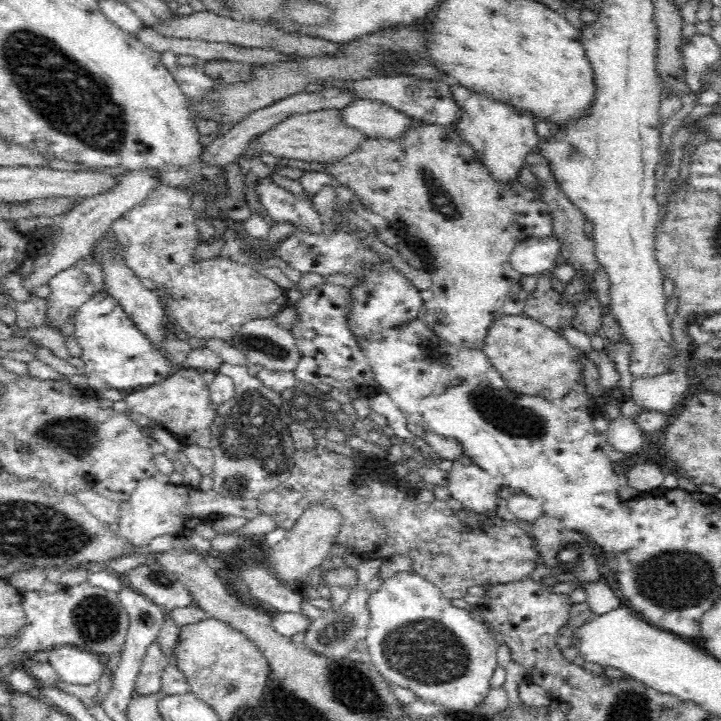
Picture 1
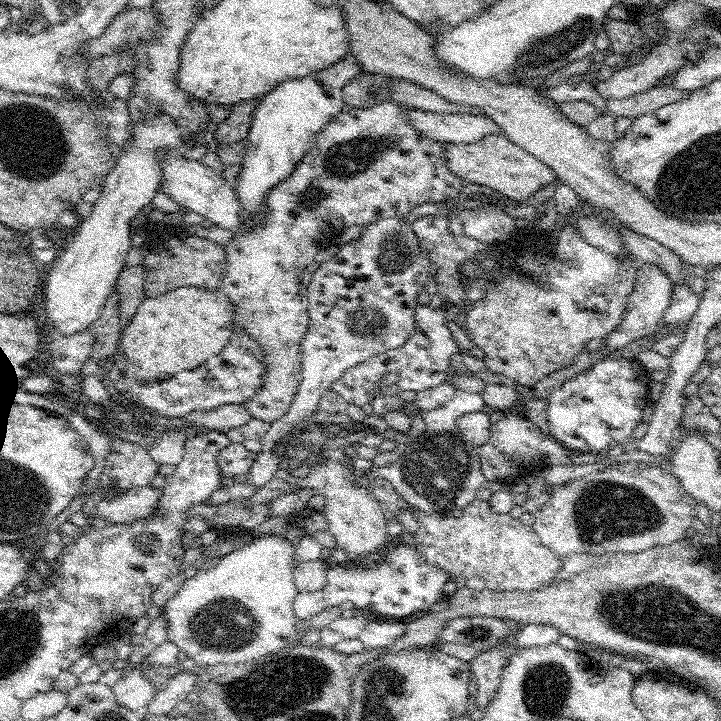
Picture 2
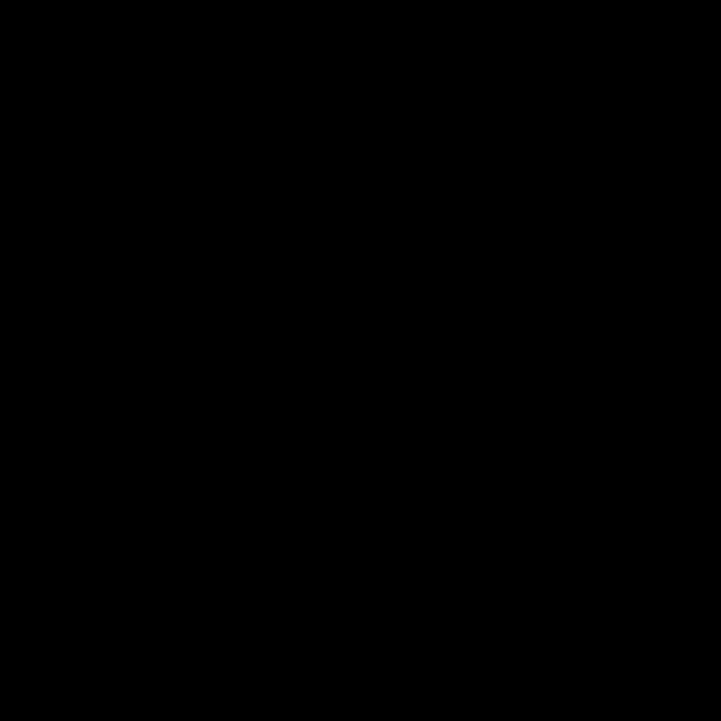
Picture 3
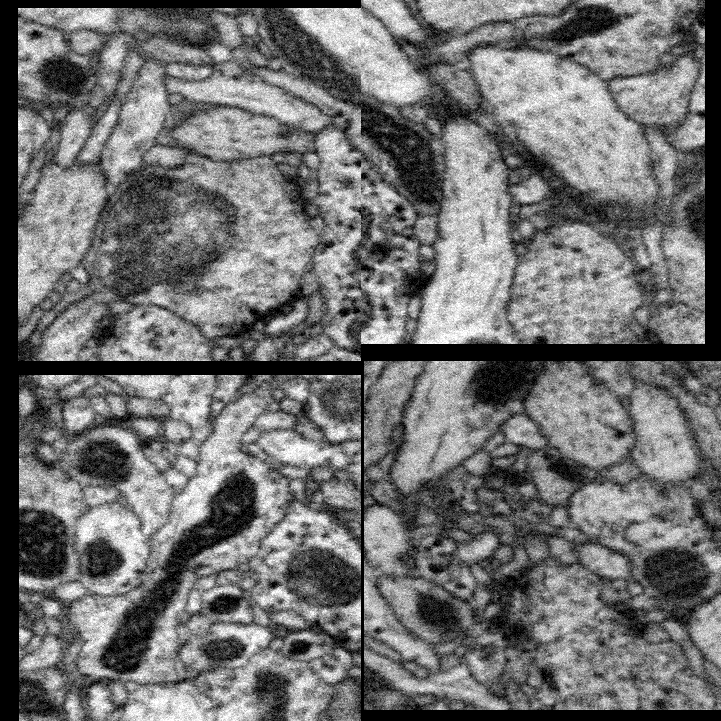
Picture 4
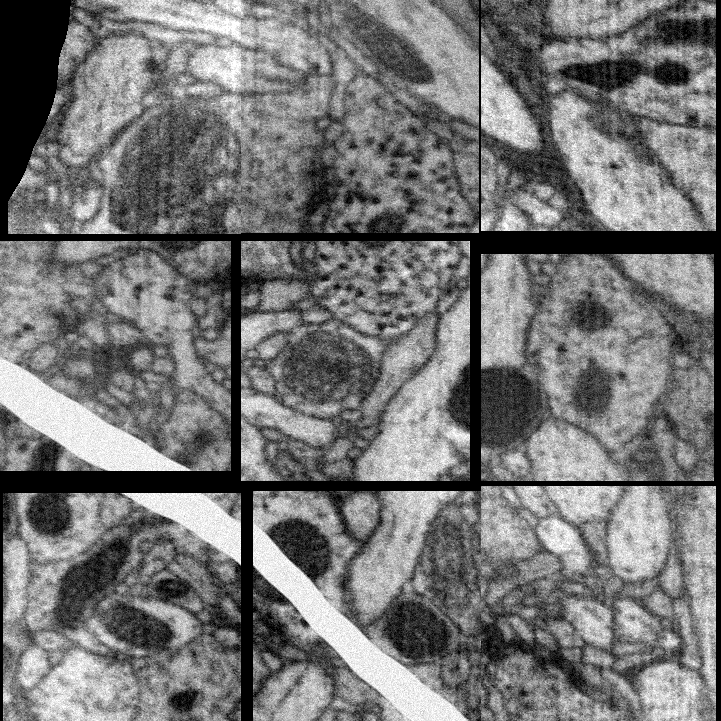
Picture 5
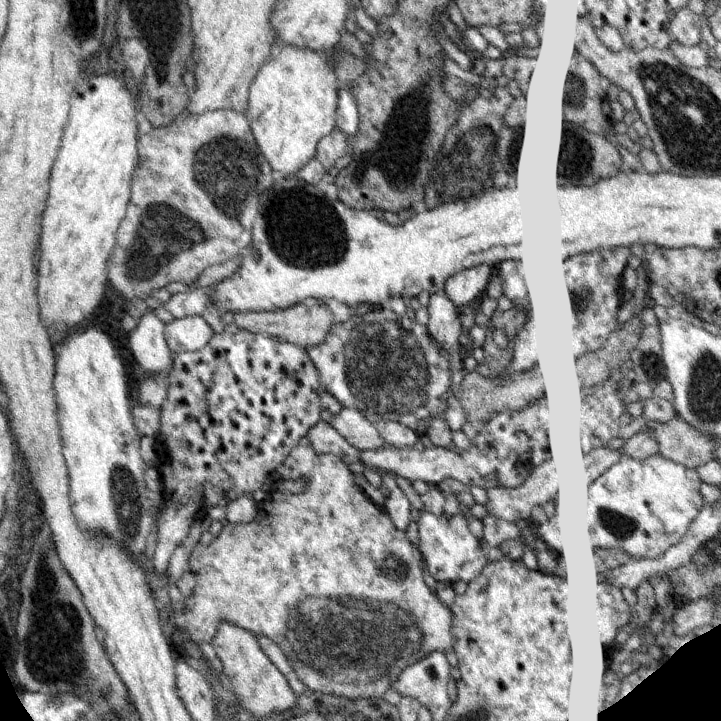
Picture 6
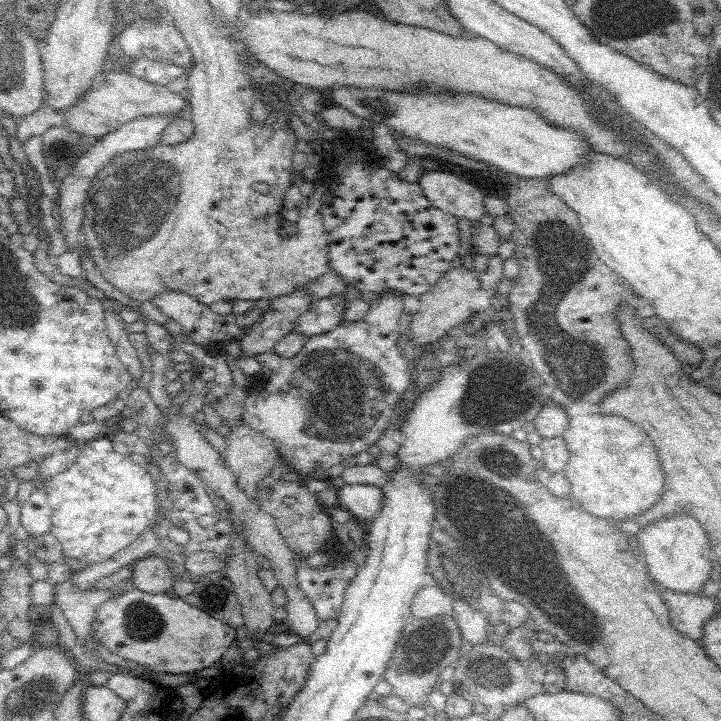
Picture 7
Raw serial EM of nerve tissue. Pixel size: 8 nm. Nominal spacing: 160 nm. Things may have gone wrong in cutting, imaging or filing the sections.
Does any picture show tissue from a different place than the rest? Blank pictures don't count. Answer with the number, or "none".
none

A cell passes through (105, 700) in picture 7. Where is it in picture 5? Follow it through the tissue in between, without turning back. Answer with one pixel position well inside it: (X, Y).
(34, 665)

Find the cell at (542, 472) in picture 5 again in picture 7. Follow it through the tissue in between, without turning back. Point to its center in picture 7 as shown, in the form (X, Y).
(614, 470)

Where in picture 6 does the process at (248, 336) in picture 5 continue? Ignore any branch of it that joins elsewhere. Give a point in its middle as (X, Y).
(358, 430)

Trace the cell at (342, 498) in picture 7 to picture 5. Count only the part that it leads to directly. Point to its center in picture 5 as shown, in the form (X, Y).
(361, 510)

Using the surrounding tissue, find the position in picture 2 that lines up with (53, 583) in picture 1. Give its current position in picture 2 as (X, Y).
(601, 653)

